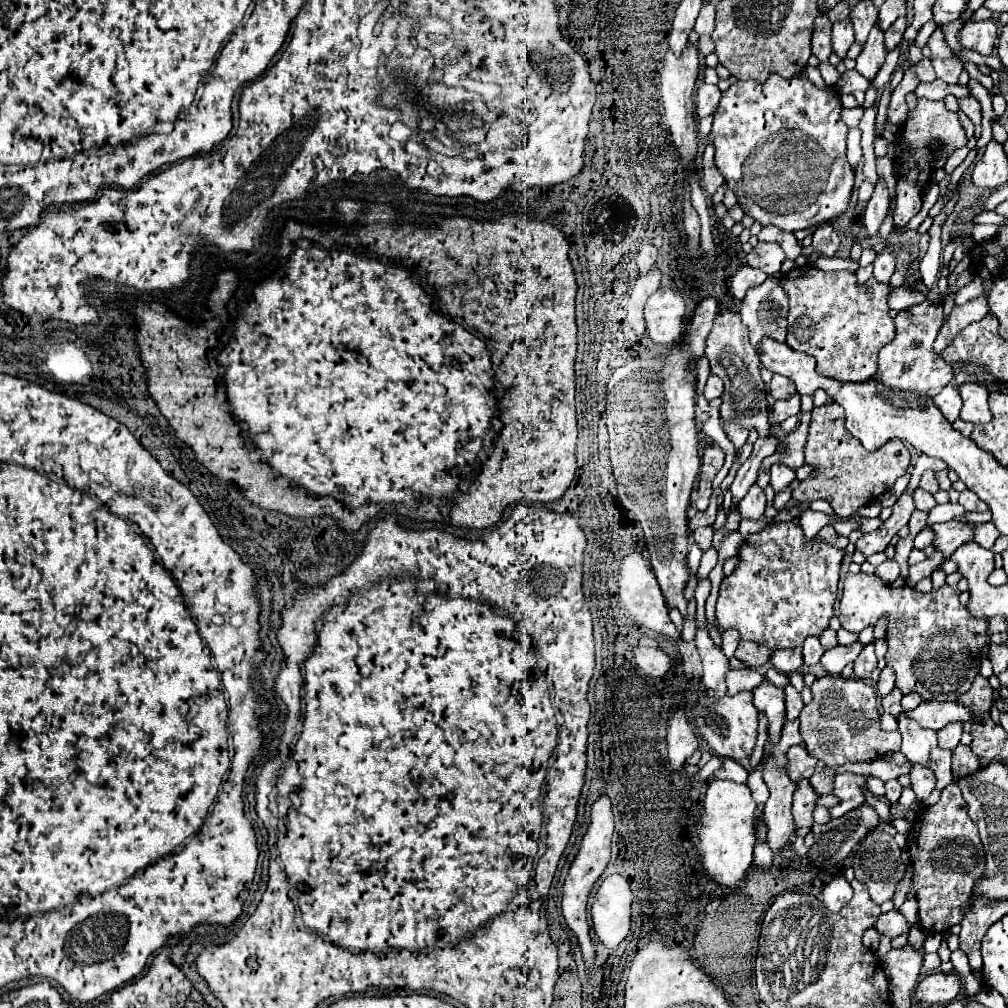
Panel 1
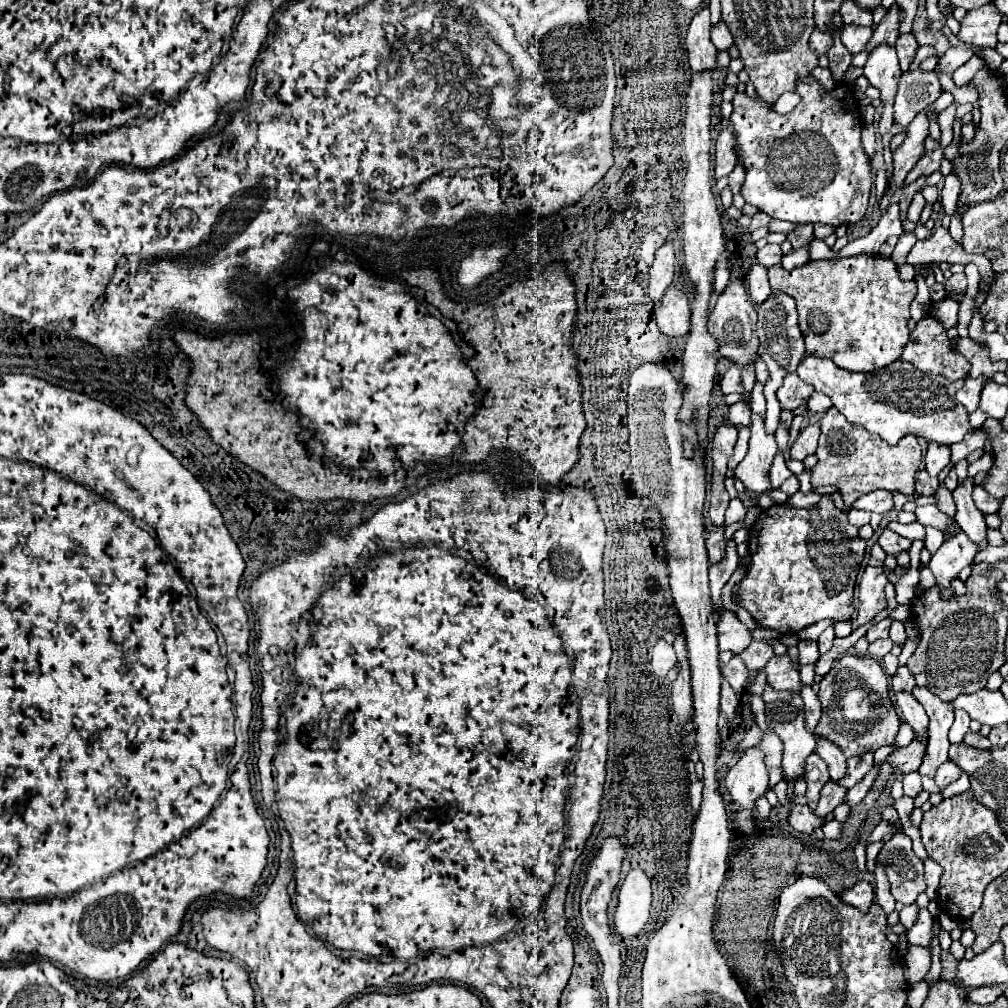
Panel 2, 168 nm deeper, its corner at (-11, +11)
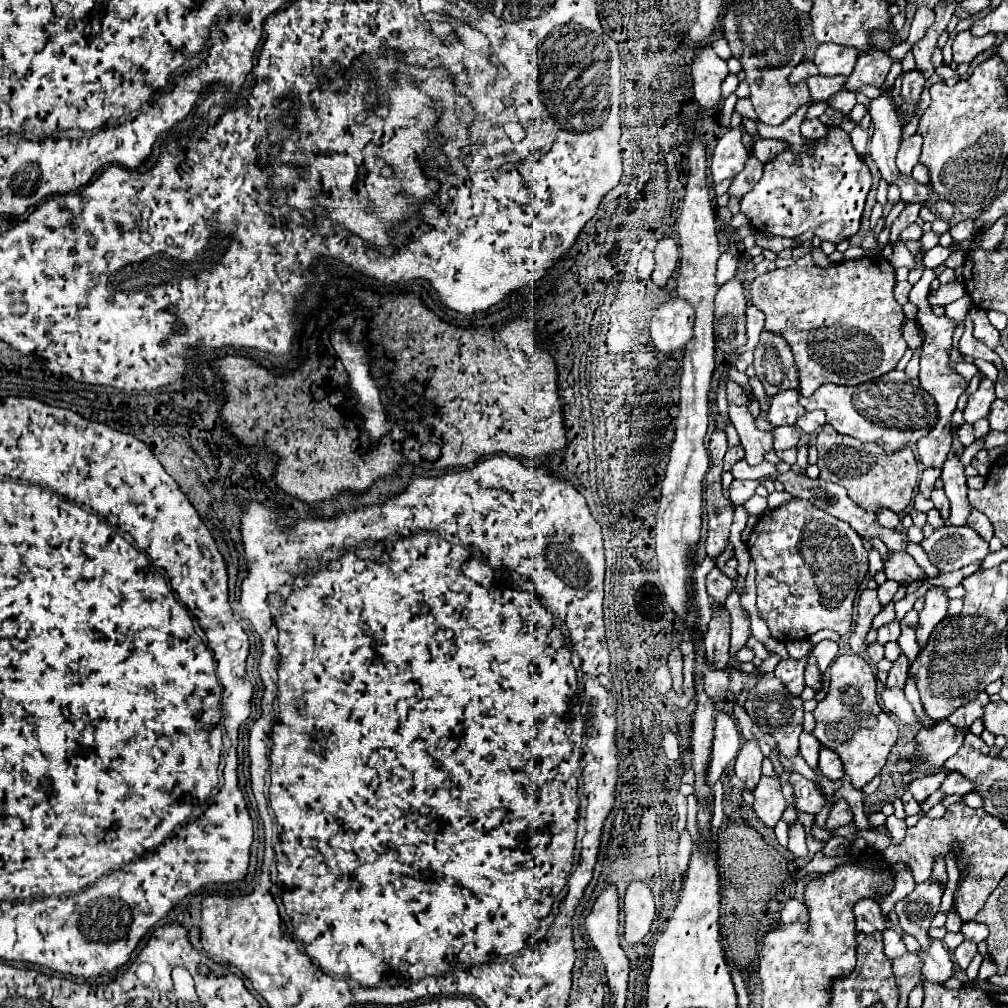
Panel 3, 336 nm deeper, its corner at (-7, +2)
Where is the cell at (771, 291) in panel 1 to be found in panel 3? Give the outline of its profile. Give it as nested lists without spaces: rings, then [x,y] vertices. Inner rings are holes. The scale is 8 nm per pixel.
[[[763,331],[759,337],[759,345],[755,347],[753,361],[757,379],[763,383],[765,393],[773,397],[785,389],[797,389],[797,367],[793,361],[791,347],[777,333]]]

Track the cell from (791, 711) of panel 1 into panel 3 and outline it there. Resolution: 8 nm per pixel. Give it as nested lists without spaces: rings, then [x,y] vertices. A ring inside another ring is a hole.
[[[803,731],[803,733],[801,733],[801,739],[799,739],[799,755],[803,755],[803,759],[805,759],[813,769],[817,769],[819,749],[821,749],[821,743],[815,739],[815,735]]]

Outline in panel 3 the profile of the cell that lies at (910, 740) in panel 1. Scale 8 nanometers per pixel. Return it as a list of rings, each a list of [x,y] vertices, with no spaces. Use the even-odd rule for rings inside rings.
[[[885,689],[881,695],[885,713],[895,715],[897,719],[905,721],[907,725],[913,725],[917,721],[915,711],[911,709],[911,703],[905,699],[905,693],[901,689]]]

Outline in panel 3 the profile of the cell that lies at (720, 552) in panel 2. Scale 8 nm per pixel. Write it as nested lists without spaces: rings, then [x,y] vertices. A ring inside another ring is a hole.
[[[713,567],[707,575],[707,593],[711,595],[711,599],[717,603],[717,605],[723,605],[727,595],[731,593],[731,579],[719,569],[719,567]]]

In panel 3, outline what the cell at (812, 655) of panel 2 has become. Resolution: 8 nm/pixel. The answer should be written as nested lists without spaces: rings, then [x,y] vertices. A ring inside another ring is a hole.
[[[813,655],[809,657],[807,667],[805,667],[805,683],[807,683],[807,687],[811,687],[811,689],[815,689],[815,691],[823,687],[823,681],[821,681],[821,671],[819,671],[817,661],[815,661],[815,657],[813,657]]]

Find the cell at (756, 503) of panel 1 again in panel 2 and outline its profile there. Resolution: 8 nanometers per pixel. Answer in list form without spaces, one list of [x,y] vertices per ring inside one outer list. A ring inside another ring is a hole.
[[[751,414],[751,438],[747,456],[733,468],[733,476],[743,480],[743,486],[751,492],[767,492],[771,488],[769,468],[773,464],[773,456],[777,452],[775,434],[767,434],[763,426],[763,418],[759,414]]]

